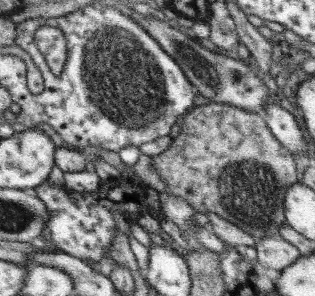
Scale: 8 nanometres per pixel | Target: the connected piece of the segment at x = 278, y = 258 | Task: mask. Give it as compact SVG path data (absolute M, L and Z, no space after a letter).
M266 237L256 240L254 245L256 259L260 268L276 269L281 271L298 259L299 251L284 239L277 237Z

